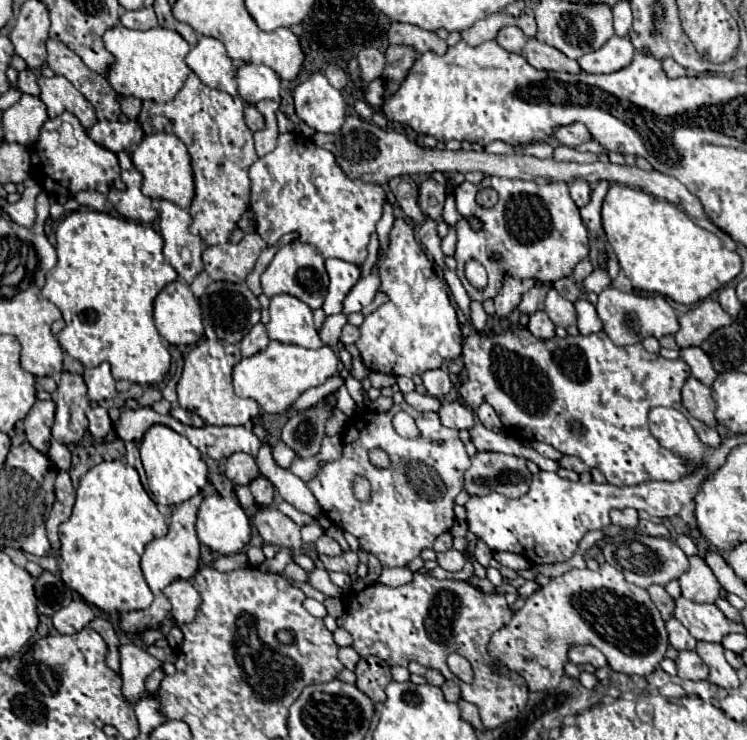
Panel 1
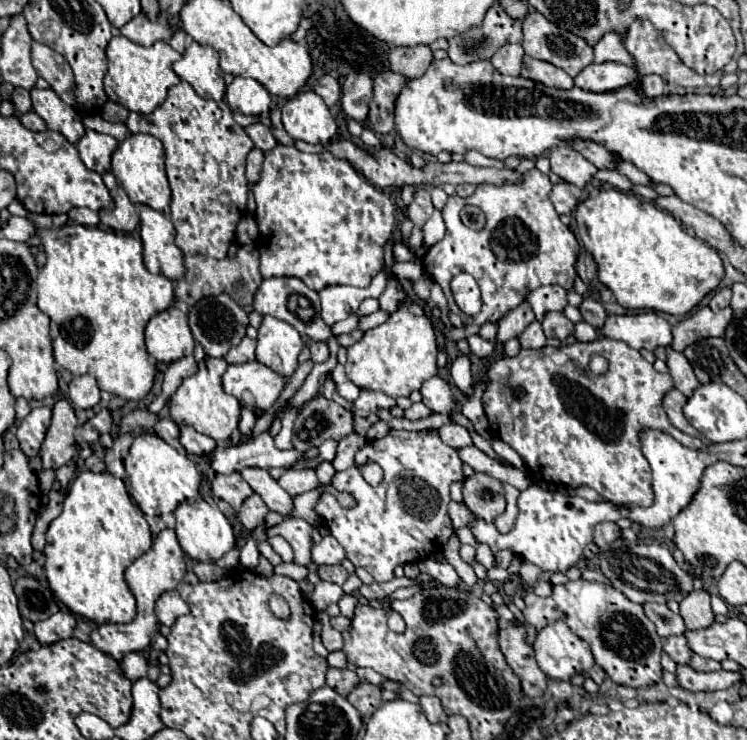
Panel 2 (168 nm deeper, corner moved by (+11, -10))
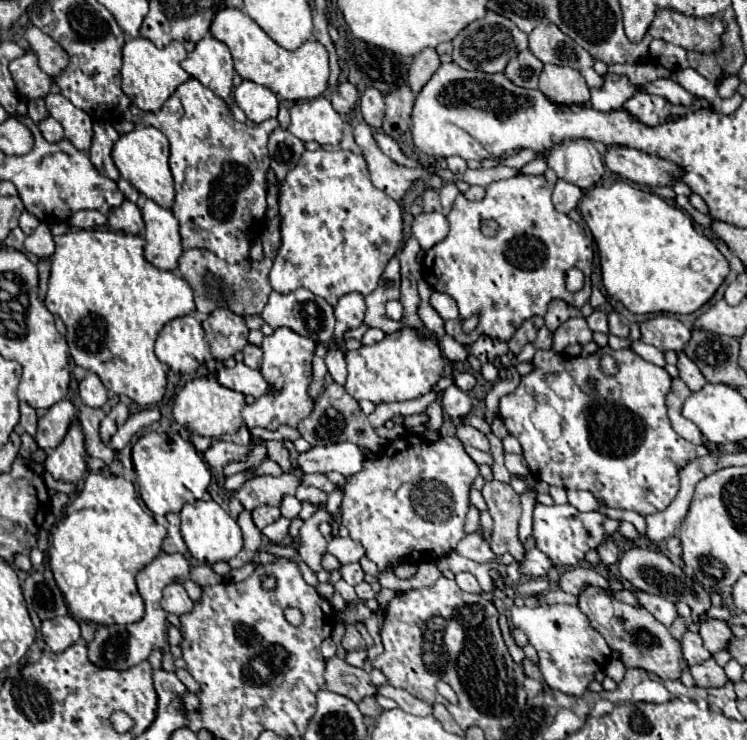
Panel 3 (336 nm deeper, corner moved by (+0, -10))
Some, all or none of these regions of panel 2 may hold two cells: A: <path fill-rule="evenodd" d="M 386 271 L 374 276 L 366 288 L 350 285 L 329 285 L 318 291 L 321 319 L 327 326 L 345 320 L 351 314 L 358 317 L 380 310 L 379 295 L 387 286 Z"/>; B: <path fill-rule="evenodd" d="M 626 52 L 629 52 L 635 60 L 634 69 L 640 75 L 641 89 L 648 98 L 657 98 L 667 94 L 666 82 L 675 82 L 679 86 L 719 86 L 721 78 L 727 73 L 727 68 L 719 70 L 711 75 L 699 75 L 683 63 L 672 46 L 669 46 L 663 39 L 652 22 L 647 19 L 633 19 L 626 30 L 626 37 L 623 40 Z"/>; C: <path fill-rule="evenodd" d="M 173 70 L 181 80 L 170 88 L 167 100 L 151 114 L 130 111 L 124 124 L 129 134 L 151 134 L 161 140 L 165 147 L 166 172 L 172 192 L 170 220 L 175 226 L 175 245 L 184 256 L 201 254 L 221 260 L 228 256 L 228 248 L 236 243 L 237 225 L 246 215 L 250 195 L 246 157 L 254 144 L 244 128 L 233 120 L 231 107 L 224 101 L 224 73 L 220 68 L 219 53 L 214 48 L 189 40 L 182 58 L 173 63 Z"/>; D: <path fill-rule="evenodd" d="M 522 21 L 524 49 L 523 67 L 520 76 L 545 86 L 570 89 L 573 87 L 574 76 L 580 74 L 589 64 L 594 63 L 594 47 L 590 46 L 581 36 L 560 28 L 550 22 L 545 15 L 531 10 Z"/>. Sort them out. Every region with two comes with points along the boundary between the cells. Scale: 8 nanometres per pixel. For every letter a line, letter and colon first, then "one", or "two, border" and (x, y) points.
A: two, border (377, 299), (366, 297), (354, 313)
B: two, border (640, 77), (648, 73), (658, 73), (666, 81)
C: two, border (181, 80), (186, 81), (202, 97), (216, 101), (223, 100)
D: two, border (524, 54), (527, 53), (537, 59), (548, 61), (573, 77)

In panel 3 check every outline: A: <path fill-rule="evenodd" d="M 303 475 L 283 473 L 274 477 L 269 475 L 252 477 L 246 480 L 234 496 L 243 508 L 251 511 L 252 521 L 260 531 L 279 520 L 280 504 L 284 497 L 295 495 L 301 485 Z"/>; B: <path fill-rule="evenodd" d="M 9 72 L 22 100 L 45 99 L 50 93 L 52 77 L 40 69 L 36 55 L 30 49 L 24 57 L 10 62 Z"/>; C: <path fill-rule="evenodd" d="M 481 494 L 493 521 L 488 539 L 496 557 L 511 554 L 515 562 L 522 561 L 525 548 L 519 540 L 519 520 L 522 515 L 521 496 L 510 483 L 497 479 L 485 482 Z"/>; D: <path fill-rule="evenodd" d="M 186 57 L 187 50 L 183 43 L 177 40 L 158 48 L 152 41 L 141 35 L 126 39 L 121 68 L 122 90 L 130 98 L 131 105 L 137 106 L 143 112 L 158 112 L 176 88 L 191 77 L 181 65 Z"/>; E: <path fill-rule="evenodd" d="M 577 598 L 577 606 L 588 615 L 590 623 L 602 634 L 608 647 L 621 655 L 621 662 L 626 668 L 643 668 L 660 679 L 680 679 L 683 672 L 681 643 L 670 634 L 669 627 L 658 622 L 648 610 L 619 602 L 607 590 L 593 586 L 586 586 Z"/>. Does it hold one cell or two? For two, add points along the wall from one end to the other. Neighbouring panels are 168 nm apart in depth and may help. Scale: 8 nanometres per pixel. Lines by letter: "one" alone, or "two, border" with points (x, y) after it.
A: two, border (278, 507), (264, 504), (250, 510)
B: one
C: one
D: one
E: one

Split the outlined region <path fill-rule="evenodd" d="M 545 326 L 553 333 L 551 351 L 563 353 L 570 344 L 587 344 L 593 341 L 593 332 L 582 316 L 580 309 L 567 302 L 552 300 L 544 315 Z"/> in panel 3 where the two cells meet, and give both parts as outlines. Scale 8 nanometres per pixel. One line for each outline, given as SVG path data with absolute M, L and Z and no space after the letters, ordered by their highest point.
M558 299L552 300L548 305L548 311L544 315L545 326L553 333L562 323L576 317L583 317L580 309L569 306L567 302Z
M584 317L571 318L567 322L561 324L555 332L553 332L553 344L551 351L554 353L563 353L566 346L570 344L587 344L593 341L593 332L590 330L588 323Z

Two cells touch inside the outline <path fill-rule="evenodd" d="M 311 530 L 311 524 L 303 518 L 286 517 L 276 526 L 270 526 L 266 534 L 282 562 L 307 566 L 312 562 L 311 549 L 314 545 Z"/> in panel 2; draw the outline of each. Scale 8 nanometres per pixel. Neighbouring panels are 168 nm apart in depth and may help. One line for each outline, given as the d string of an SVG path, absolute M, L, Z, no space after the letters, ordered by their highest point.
M286 517L276 526L267 529L267 536L281 536L293 548L295 564L307 566L311 560L311 549L314 542L311 537L312 526L309 522L299 517Z
M273 536L269 537L269 542L273 547L273 550L281 556L282 562L293 562L294 559L294 552L293 548L285 538L281 536Z

